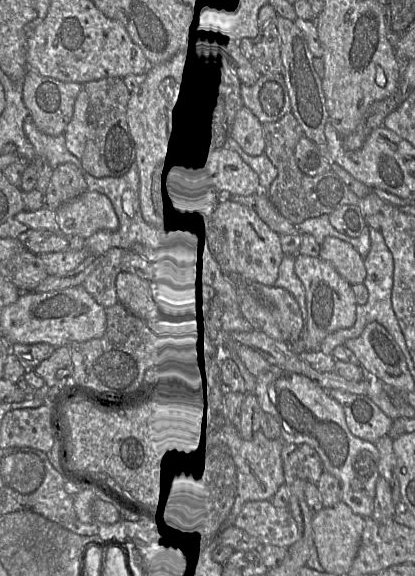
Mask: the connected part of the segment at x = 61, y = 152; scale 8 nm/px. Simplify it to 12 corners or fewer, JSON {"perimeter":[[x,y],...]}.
{"perimeter":[[30,116],[23,130],[36,157],[52,169],[64,163],[82,167],[67,149],[64,135],[40,132]]}

